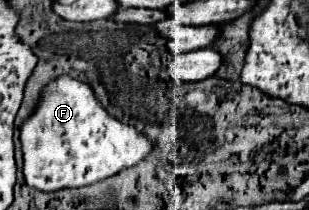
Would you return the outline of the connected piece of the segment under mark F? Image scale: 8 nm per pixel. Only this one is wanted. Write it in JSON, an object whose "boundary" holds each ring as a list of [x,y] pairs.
{"boundary":[[[61,75],[43,87],[33,113],[21,125],[21,145],[25,183],[39,191],[99,183],[137,165],[155,149],[147,135],[109,115],[89,83],[71,75]]]}

